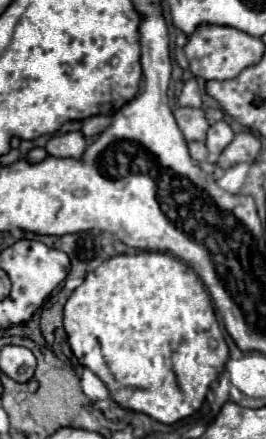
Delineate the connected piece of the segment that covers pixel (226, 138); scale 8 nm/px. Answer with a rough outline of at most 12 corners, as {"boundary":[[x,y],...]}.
{"boundary":[[226,120],[214,122],[206,134],[208,162],[232,142]]}

